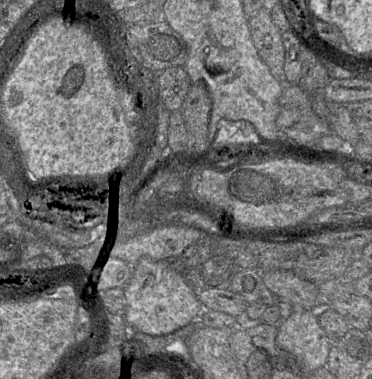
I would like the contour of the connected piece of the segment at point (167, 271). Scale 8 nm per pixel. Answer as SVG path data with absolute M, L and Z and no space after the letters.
M141 257L131 279L123 289L124 319L132 331L141 334L152 336L170 334L197 321L204 311L197 292L186 283L182 274L172 269L165 260Z

